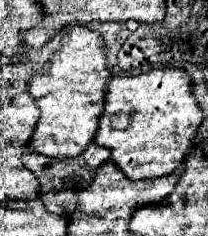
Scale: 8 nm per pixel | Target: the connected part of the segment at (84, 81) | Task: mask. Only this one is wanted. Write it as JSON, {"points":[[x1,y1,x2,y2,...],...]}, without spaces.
{"points":[[71,27,63,37,61,51,55,51,43,71,35,73,27,83,29,95,41,109,35,131,27,143,29,151,47,157,73,157,85,151,93,141,93,131,97,131,101,99,109,77,111,71,107,69,103,37,85,27]]}

